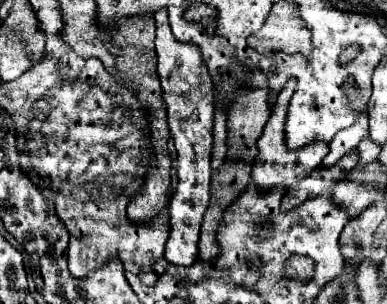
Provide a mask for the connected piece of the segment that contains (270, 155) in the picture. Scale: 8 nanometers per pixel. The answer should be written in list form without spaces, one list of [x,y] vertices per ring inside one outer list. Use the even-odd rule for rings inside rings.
[[[290,79],[286,83],[286,87],[280,91],[276,107],[270,115],[270,121],[266,123],[264,133],[258,139],[258,157],[252,167],[252,183],[256,185],[256,189],[260,193],[268,193],[278,187],[282,187],[286,193],[292,191],[292,187],[296,187],[296,181],[302,179],[302,175],[312,173],[322,163],[322,159],[328,155],[328,145],[324,145],[324,143],[314,143],[314,145],[298,149],[298,151],[288,151],[288,147],[284,143],[284,119],[286,119],[286,111],[288,111],[288,101],[296,89],[294,83],[296,83],[296,79]]]

